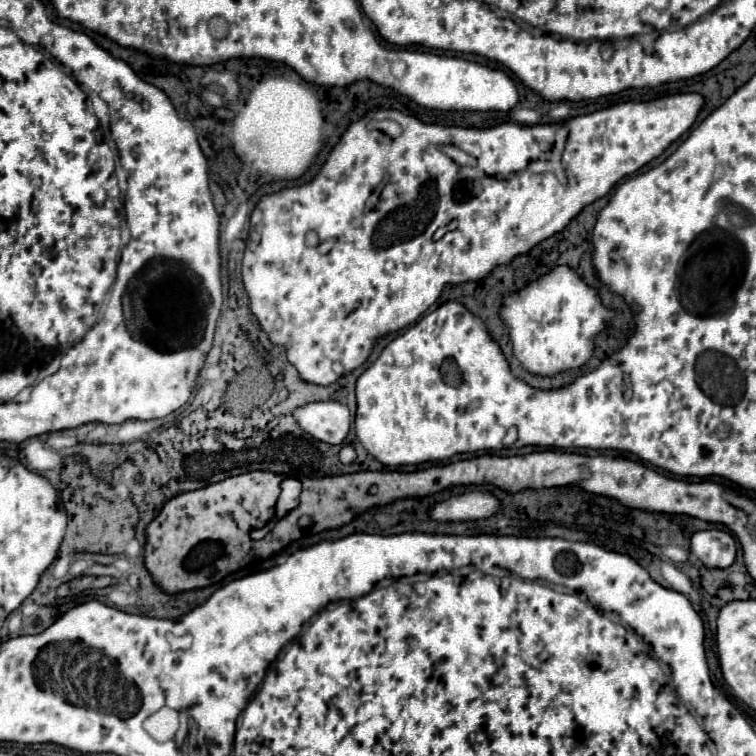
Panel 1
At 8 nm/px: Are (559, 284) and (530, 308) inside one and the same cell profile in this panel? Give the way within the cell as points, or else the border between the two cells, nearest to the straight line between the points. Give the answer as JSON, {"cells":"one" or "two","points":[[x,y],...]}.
{"cells":"one","points":[[547,297]]}

